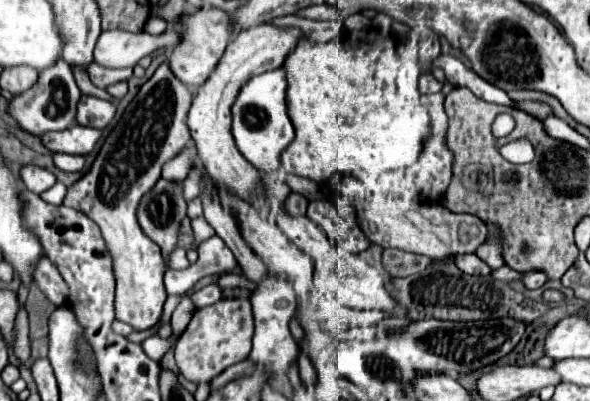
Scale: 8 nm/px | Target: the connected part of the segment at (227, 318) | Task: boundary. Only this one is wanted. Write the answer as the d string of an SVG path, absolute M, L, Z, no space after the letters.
M184 298L172 314L174 334L182 332L184 324L190 322L188 328L178 338L178 344L174 348L174 358L178 364L178 372L188 382L202 384L202 382L210 382L214 376L224 372L228 366L248 358L250 348L252 348L254 318L252 318L252 308L248 300L224 300L218 304L206 306L202 310L196 310L196 314L192 310L194 310L192 300Z

